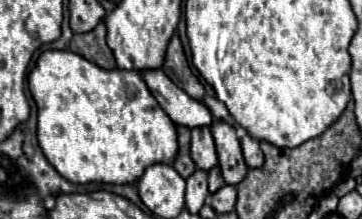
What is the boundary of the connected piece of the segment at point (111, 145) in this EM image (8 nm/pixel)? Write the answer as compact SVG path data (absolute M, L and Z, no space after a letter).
M47 50L29 74L29 90L39 114L39 146L53 168L75 184L135 184L151 164L171 164L177 156L177 126L159 108L139 72L103 70L69 50Z

